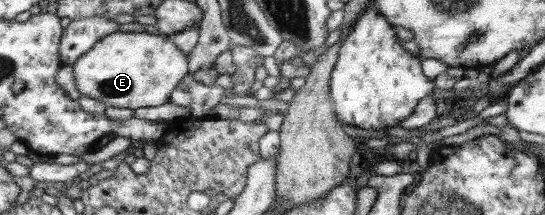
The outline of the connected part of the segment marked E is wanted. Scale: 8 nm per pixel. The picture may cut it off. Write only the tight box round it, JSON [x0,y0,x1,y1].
[72,31,188,110]

